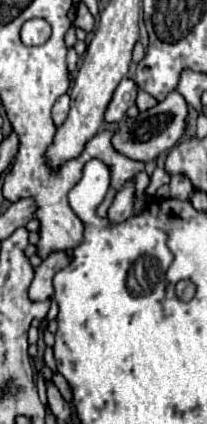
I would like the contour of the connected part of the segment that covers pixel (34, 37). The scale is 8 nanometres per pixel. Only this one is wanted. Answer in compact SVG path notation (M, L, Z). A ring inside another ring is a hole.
M32 18L28 22L24 22L20 34L22 34L22 42L28 44L28 46L38 46L38 44L44 44L48 38L50 38L50 24L42 18Z

